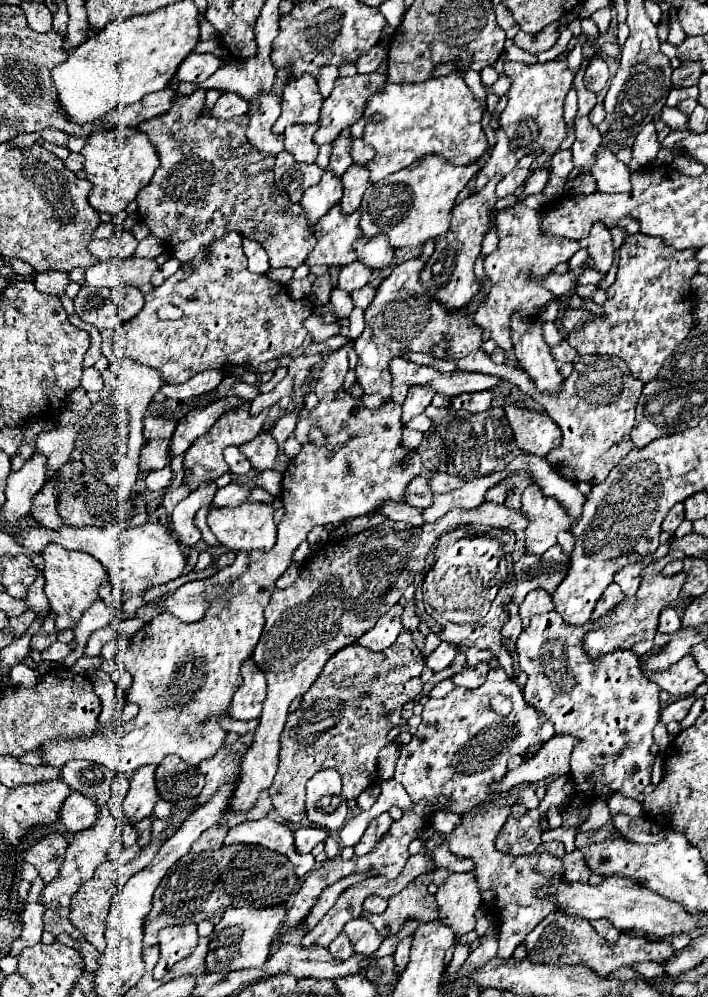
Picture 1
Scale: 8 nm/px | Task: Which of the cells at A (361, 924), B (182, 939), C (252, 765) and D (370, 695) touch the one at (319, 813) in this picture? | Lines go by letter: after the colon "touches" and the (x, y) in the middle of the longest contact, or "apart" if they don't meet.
A: apart
B: apart
C: apart
D: touches (311, 777)

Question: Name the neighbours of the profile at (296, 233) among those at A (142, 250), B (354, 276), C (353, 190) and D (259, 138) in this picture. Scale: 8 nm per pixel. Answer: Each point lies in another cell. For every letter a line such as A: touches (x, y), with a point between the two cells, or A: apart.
A: touches (159, 238)
B: apart
C: apart
D: touches (251, 143)

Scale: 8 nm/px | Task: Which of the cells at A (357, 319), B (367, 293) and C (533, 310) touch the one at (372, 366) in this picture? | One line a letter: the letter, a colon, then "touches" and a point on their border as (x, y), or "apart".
A: touches (364, 326)
B: touches (373, 298)
C: touches (476, 324)

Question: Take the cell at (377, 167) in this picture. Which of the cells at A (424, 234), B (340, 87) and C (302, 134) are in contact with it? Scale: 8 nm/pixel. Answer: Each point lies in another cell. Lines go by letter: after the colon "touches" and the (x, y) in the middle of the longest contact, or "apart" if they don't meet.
A: touches (423, 157)
B: touches (369, 96)
C: apart

